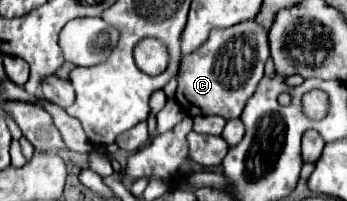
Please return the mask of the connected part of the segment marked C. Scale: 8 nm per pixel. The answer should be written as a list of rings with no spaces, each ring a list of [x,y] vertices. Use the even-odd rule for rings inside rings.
[[[243,21],[229,29],[213,29],[209,39],[191,55],[185,55],[181,61],[175,99],[193,117],[217,113],[227,121],[237,119],[263,77],[267,57],[267,31],[259,23]]]

